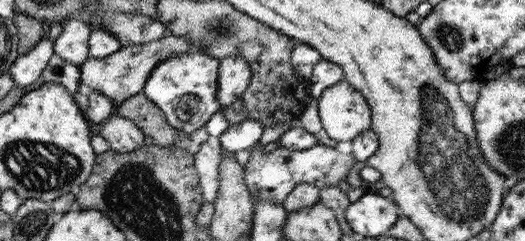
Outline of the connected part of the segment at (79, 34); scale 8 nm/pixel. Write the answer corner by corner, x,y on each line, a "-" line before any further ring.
70,18
62,23
62,32
53,41
53,51
60,58
78,66
89,56
89,36
91,30
85,19

